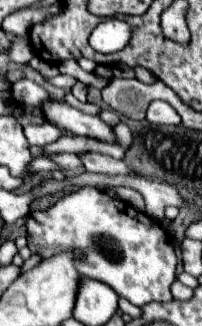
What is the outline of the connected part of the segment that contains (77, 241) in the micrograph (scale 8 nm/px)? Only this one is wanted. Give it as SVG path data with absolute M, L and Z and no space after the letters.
M88 186L72 196L66 196L64 200L56 202L46 212L30 214L26 224L28 224L28 246L34 254L40 254L42 258L50 258L62 250L80 248L86 252L86 258L76 262L76 268L84 276L108 284L118 296L126 298L134 306L142 308L150 302L170 302L172 300L170 286L176 280L176 254L174 254L168 232L156 220L146 216L144 212L138 212L132 206L128 206L120 200L108 198L100 190Z

